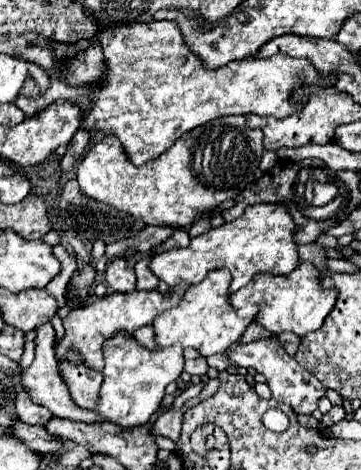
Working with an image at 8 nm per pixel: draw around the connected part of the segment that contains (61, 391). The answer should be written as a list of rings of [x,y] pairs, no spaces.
[[[50,322],[42,324],[36,328],[36,358],[32,362],[32,366],[22,374],[22,384],[28,390],[30,398],[40,404],[46,406],[54,416],[58,418],[70,418],[70,420],[78,420],[78,422],[104,422],[104,418],[98,418],[98,412],[90,412],[84,410],[80,406],[74,406],[74,400],[70,398],[70,392],[66,390],[66,384],[62,382],[60,374],[58,374],[58,360],[54,354],[54,328]]]

